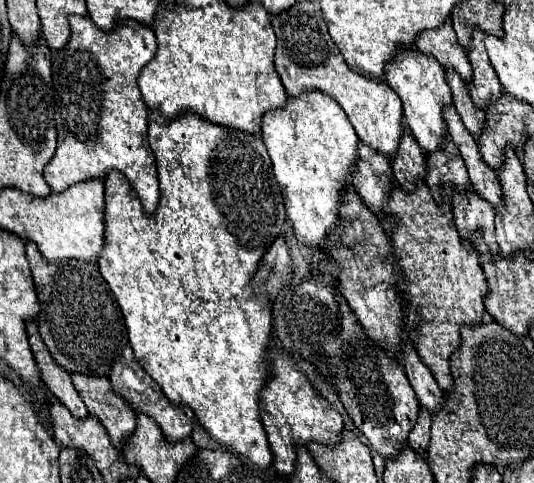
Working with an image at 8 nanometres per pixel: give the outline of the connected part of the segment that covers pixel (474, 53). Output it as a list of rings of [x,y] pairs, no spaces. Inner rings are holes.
[[[475,28],[475,32],[473,32],[471,48],[469,48],[467,56],[469,56],[471,68],[473,68],[473,80],[469,84],[469,94],[471,94],[473,102],[485,110],[489,104],[489,98],[499,96],[501,84],[489,62],[487,50],[483,48],[483,32],[479,28]]]

